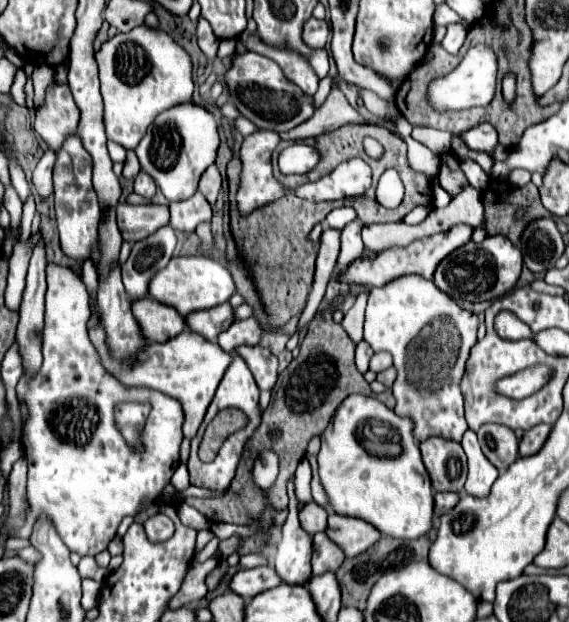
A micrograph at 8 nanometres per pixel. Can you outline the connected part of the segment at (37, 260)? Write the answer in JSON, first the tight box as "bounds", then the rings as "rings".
{"bounds":[17,238,45,374],"rings":[[[43,238],[37,242],[31,254],[27,286],[19,310],[19,326],[17,326],[17,342],[23,356],[23,368],[27,374],[35,374],[37,366],[41,366],[41,344],[39,330],[43,326],[43,302],[45,302],[45,242]]]}

